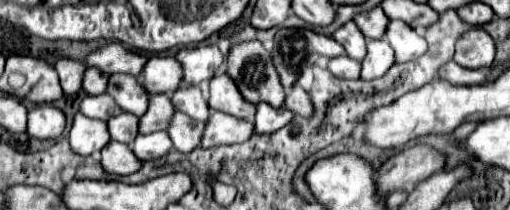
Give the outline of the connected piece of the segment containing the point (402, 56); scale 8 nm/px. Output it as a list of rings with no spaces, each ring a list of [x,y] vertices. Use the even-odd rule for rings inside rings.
[[[391,21],[385,37],[395,51],[397,63],[413,61],[427,51],[427,41],[423,39],[423,35],[419,35],[419,31],[415,31],[403,21]]]

